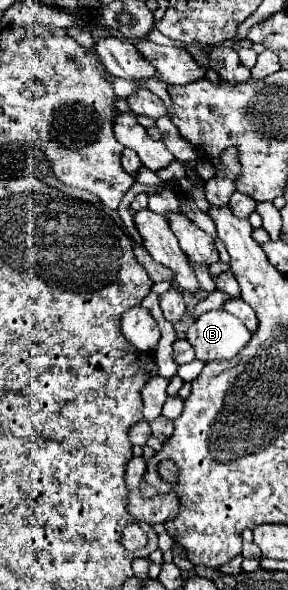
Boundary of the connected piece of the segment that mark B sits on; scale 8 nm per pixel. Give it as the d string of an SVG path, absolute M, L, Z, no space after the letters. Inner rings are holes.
M224 309L202 313L186 331L186 339L200 361L230 361L250 343L252 333Z

